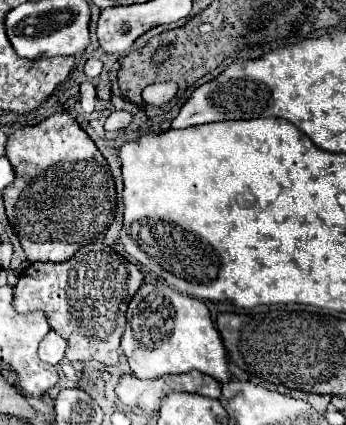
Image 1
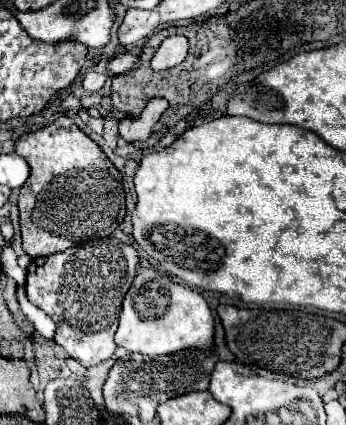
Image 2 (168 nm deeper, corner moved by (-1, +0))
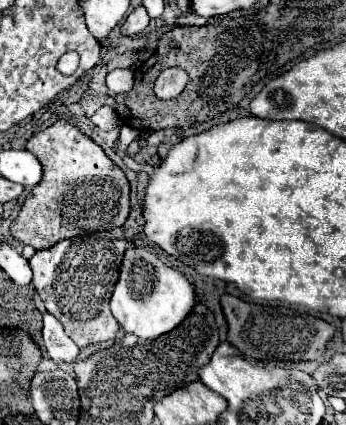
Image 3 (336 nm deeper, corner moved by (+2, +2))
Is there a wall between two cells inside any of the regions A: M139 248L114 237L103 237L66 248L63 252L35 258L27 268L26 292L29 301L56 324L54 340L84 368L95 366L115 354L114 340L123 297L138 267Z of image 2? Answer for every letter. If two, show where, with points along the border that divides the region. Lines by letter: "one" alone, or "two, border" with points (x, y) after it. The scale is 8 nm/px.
A: one

